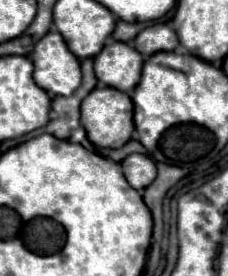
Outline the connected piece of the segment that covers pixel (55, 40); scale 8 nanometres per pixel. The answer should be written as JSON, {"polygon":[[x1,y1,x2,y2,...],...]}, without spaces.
{"polygon":[[49,31,37,41,31,61,35,65,33,79,51,95,69,97,81,85,81,69,77,57,69,53,61,33]]}

